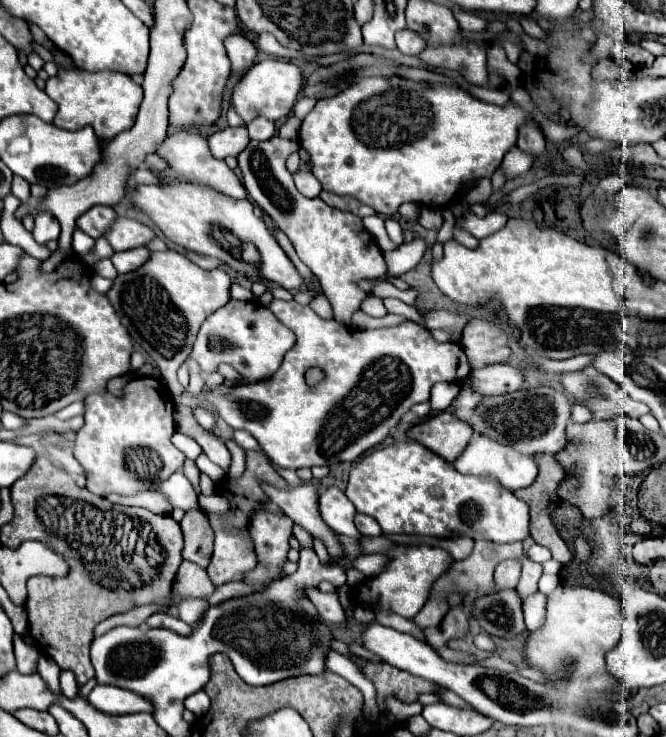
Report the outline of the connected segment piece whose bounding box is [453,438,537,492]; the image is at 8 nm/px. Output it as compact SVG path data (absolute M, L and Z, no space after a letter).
M473 438L465 452L453 462L455 470L461 474L471 474L471 476L493 476L503 488L515 492L519 488L527 488L529 484L533 484L535 476L537 476L537 464L531 456L521 456L519 452L513 452L511 448L503 448L501 444L497 444L495 440L489 438Z

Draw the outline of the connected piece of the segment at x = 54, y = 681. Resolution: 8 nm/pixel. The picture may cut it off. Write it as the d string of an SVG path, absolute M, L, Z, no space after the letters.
M41 656L39 658L39 666L37 666L37 672L43 676L45 684L51 688L51 692L57 692L61 694L61 688L59 688L59 668L57 664L53 664L53 660L49 660L47 656Z

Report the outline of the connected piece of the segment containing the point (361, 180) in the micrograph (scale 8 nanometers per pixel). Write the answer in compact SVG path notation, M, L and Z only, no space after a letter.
M373 76L355 82L343 92L323 98L305 116L299 144L309 156L311 172L323 190L351 196L381 216L393 216L405 202L445 208L461 188L475 178L491 178L503 156L515 146L519 128L535 122L533 114L513 100L505 106L483 102L459 86L425 84L399 76Z

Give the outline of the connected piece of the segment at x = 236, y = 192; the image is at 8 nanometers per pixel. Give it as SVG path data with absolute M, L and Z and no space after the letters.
M179 128L173 134L169 134L157 146L157 154L169 164L169 168L175 172L177 180L181 180L181 182L213 188L219 194L229 196L233 200L245 200L247 198L247 192L245 192L243 184L239 182L239 178L235 176L235 172L223 160L213 158L213 154L209 152L209 146L207 146L207 138L201 132L197 132L195 128Z

